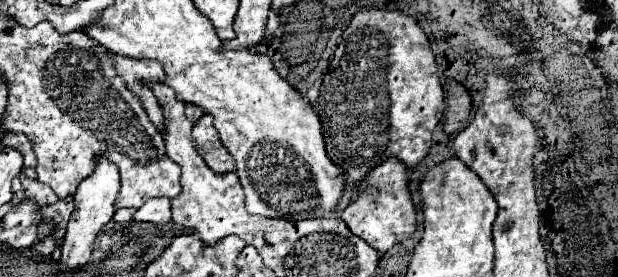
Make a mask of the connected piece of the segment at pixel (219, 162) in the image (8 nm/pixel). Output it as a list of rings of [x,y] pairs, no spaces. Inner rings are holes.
[[[203,116],[195,126],[193,126],[193,140],[197,146],[197,152],[201,158],[207,162],[207,166],[217,172],[217,174],[227,174],[235,170],[235,160],[227,152],[227,148],[221,144],[219,134],[213,128],[213,118]]]

